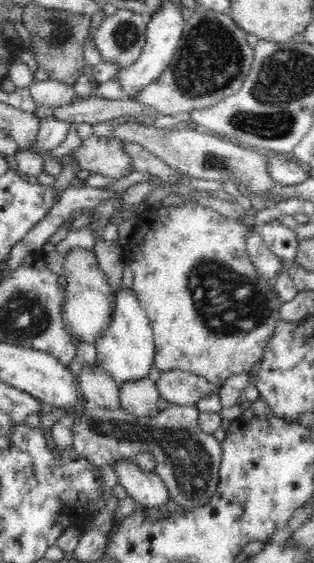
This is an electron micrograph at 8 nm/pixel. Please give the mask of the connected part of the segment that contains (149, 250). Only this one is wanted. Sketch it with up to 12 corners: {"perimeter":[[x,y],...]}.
{"perimeter":[[198,203],[123,247],[154,366],[222,385],[282,301],[253,227]]}

